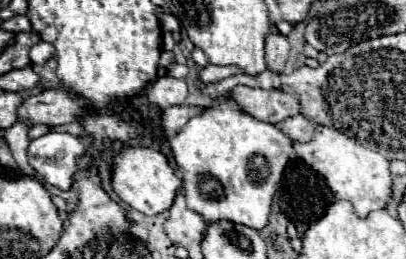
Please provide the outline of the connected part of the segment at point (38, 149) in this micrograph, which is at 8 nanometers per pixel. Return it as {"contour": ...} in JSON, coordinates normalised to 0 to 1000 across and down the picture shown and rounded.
{"contour":[[[116,510],[81,541],[67,571],[71,633],[91,672],[145,734],[170,734],[180,710],[180,672],[190,656],[185,618],[214,587],[214,548],[204,533],[160,510]]]}

